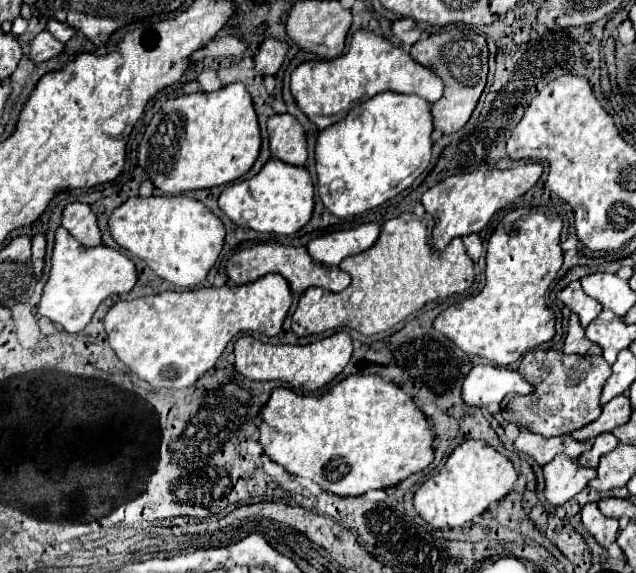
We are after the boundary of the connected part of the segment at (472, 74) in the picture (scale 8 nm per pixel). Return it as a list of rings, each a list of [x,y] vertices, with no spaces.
[[[446,31],[430,35],[428,39],[416,41],[410,49],[410,57],[432,69],[444,81],[444,95],[432,105],[434,129],[440,129],[444,135],[456,133],[470,119],[488,75],[488,47],[482,35],[474,31]]]

